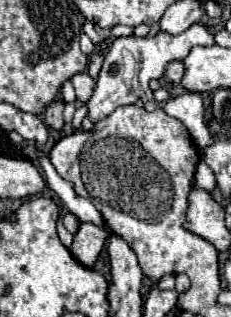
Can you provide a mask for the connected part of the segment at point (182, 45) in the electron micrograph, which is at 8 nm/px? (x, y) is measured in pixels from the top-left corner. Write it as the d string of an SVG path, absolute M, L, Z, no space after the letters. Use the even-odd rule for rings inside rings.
M194 23L190 29L186 29L180 35L170 35L166 31L158 31L152 37L118 37L114 39L106 53L104 53L104 63L98 75L98 85L90 97L88 105L88 117L92 119L92 123L108 117L116 107L122 105L132 105L138 99L142 103L152 99L152 91L148 87L148 83L152 79L162 79L166 73L168 63L172 61L184 61L190 53L192 47L196 45L212 45L212 35L208 33L208 29L202 23Z

